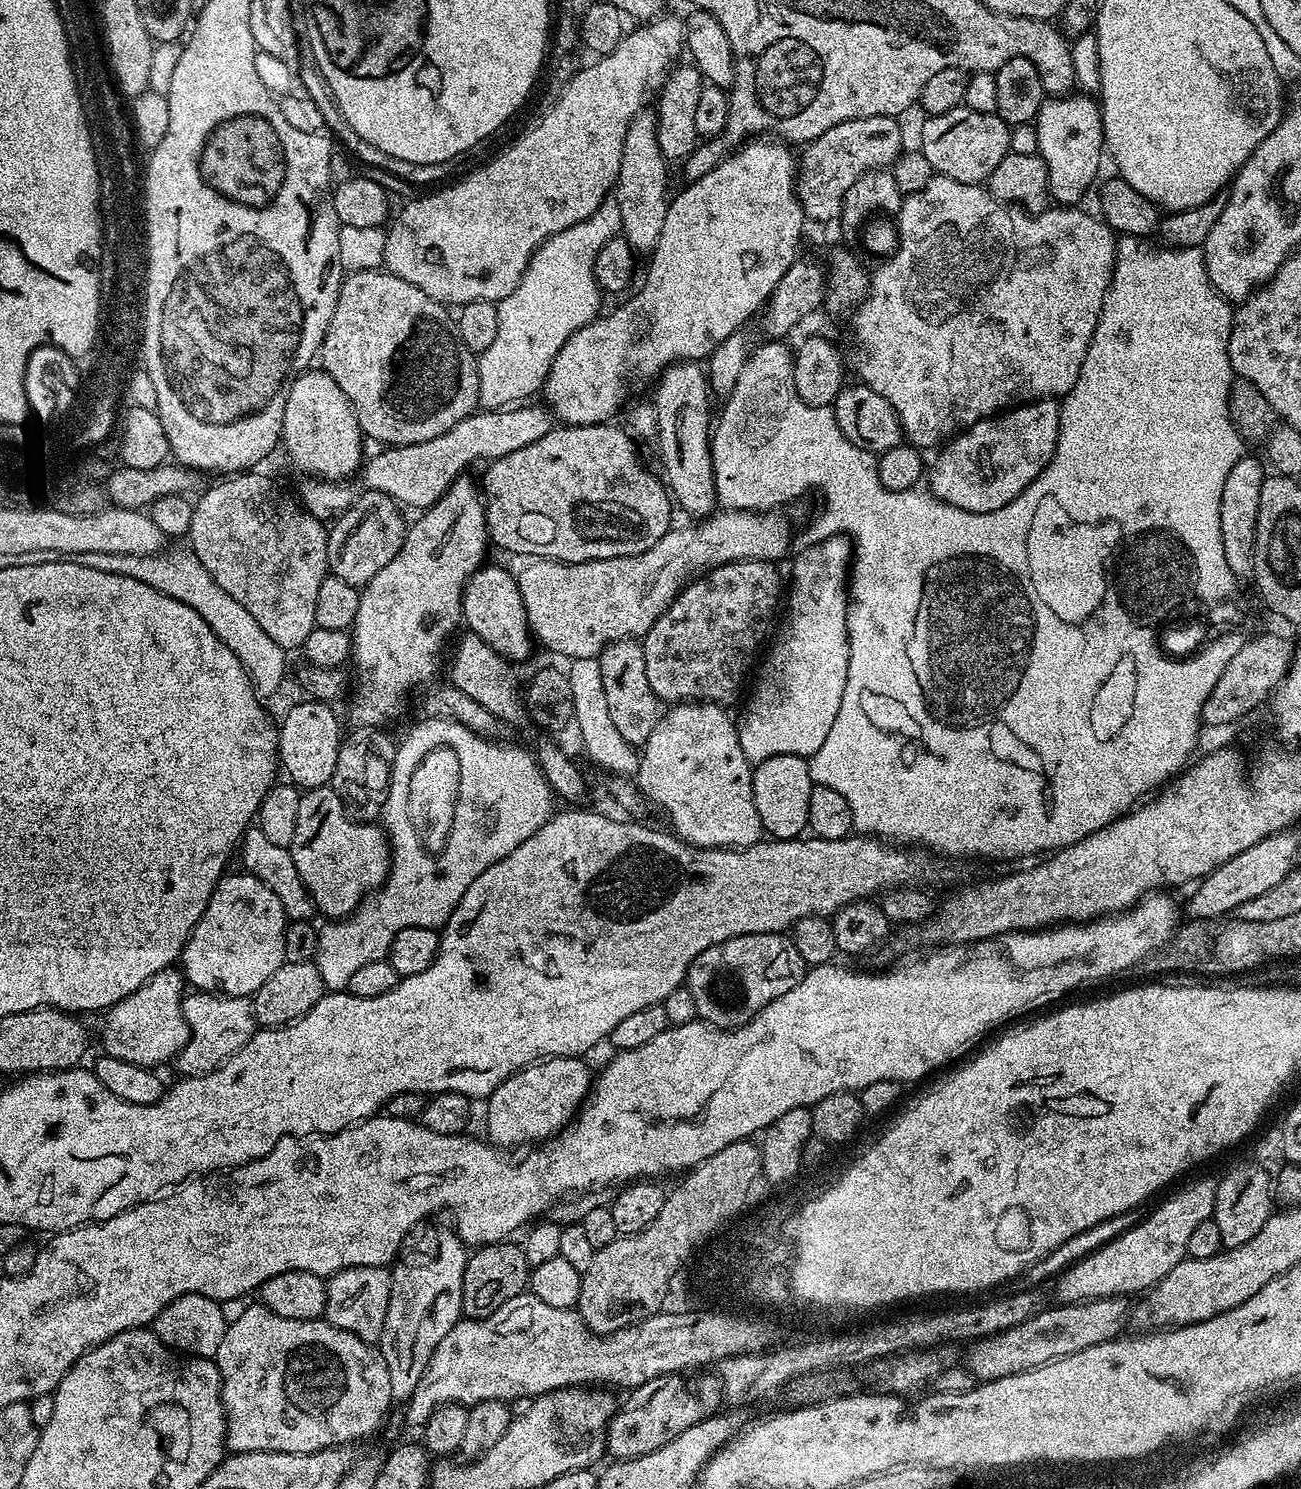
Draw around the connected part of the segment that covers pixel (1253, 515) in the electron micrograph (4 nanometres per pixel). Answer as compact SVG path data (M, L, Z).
M1251 454L1241 456L1238 462L1234 462L1230 474L1226 474L1226 483L1222 485L1222 498L1220 499L1222 554L1226 554L1226 566L1230 566L1232 575L1240 582L1244 582L1246 578L1249 579L1254 570L1254 542L1256 541L1256 527L1258 526L1258 502L1262 502L1262 486L1266 475L1265 461L1261 457L1260 460L1256 456L1251 456Z

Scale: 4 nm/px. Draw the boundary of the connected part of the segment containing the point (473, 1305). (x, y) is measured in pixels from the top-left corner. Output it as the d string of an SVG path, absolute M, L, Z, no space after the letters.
M512 1243L485 1244L477 1247L467 1257L462 1282L463 1315L467 1319L486 1318L490 1314L494 1314L494 1310L506 1306L506 1302L510 1302L510 1298L525 1295L528 1288L530 1265L526 1262L523 1247L519 1243Z

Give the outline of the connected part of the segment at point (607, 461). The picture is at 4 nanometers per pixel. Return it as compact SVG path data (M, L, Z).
M616 422L553 426L538 442L491 461L485 467L484 484L482 480L489 541L520 556L563 560L565 564L637 556L650 550L673 527L674 521L664 516L670 496L665 481L640 461L637 441L621 428Z

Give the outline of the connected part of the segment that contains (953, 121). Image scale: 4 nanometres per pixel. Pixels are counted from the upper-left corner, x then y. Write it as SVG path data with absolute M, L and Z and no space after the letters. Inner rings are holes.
M961 106L954 110L946 110L946 114L928 116L925 121L920 128L919 152L926 158L926 162L930 162L933 173L954 178L956 182L983 185L990 178L990 174L994 174L998 162L1002 162L1002 158L1006 158L1009 152L1008 130L1010 125L995 112L982 114L978 110L970 110Z

